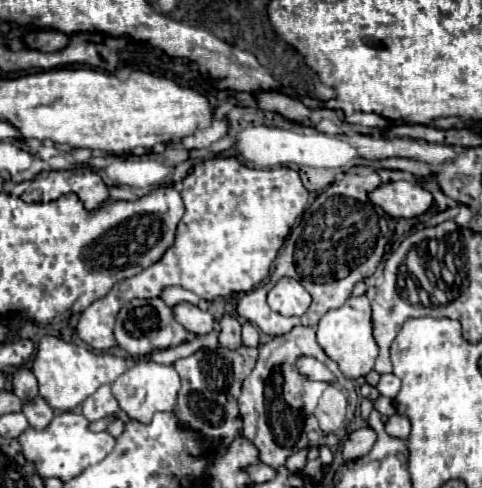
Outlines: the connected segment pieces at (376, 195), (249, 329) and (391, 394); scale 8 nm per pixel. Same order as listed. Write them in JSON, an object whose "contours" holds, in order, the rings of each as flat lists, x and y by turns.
{"contours":[[[414,180,380,184,368,198,392,218,414,218,432,206,432,194]],[[250,322,242,324,242,344,244,346,258,346,260,344,260,334,254,326,250,326]],[[382,374,380,376,380,382,378,382,378,392,390,400,396,398,398,390,400,390,400,380,394,376,394,374]]]}

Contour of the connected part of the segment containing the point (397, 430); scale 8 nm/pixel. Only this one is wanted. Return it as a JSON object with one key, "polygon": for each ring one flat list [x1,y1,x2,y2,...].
{"polygon":[[394,414,392,418,388,418,386,422,386,432,394,438,400,438,400,440,406,440,408,434,410,434,410,422,406,418,402,418,400,414]]}

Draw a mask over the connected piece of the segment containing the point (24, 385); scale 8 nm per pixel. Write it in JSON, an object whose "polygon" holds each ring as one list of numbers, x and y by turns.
{"polygon":[[20,366,20,368,14,370,14,374,12,374,12,392,20,400,30,400,38,394,36,376,26,366]]}

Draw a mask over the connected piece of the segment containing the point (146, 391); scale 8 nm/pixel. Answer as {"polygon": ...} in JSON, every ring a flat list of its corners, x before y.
{"polygon":[[140,362,128,368,122,376,112,382,112,394,116,396,120,408,138,422,150,422,156,412,172,412,176,408,176,396,180,390,180,378,174,366,164,366,156,362]]}

